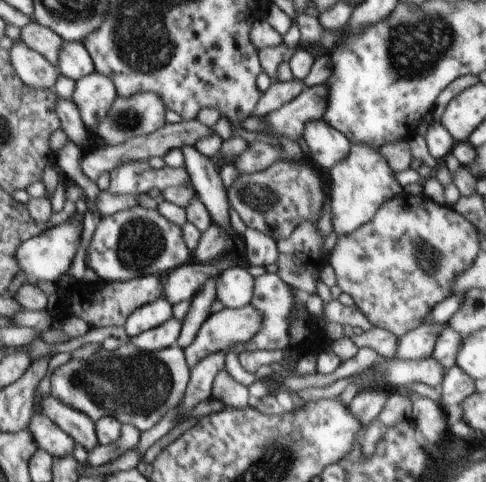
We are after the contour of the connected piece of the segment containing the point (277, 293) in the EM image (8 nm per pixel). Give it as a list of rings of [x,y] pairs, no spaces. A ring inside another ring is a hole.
[[[264,273],[254,279],[254,290],[251,298],[251,306],[263,316],[258,332],[244,343],[246,351],[284,351],[290,349],[290,316],[294,312],[293,290],[289,284],[281,279],[278,273]]]

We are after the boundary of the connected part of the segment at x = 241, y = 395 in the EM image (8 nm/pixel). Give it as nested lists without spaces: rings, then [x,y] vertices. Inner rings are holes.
[[[225,368],[215,376],[211,396],[221,400],[226,407],[234,407],[235,409],[243,409],[253,405],[253,400],[248,394],[248,387],[234,380]]]

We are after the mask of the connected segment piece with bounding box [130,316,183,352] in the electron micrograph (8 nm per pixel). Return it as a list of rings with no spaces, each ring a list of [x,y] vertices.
[[[173,316],[164,324],[132,337],[130,343],[135,344],[140,350],[150,352],[175,346],[182,325],[183,323]]]

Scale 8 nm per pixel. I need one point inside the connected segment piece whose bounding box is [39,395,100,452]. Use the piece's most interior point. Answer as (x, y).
(81, 428)

